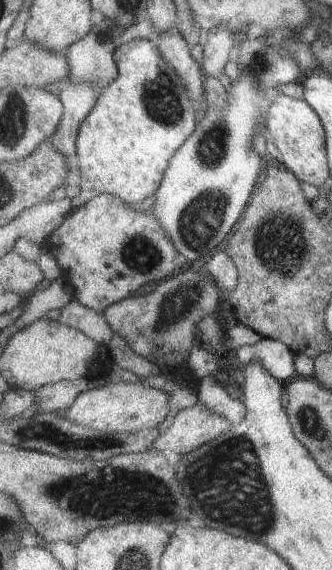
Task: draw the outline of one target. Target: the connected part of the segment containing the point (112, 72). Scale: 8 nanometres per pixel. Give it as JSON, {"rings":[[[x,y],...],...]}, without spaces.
{"rings":[[[104,17],[99,24],[93,27],[93,30],[90,30],[86,38],[76,42],[67,50],[66,56],[70,64],[68,79],[72,82],[90,82],[95,85],[96,90],[100,91],[118,78],[119,69],[114,54],[118,47],[118,40],[124,36],[124,30],[126,26],[120,26],[118,22]]]}

